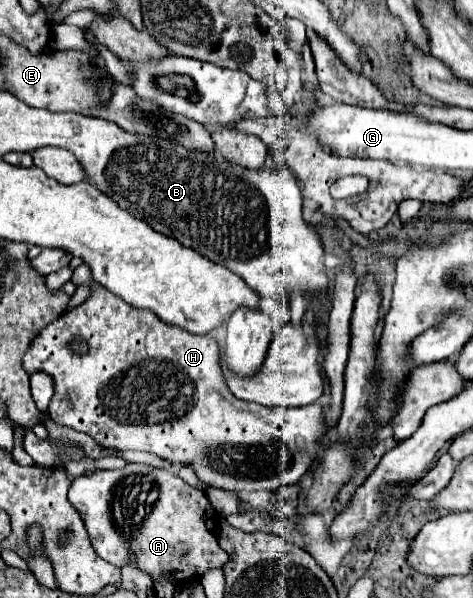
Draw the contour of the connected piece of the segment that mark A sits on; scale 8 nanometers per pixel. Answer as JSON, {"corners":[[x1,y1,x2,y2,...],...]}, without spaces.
{"corners":[[127,464,121,470,97,470,91,474,83,474,71,484,69,502,81,514,91,536,91,544,103,560,115,566,125,566,129,562,129,552,135,552,139,558,139,568,151,572,153,580,171,572,183,574,173,576,173,580,177,578,177,582,201,578,205,570,221,568,229,558,227,552,219,546,217,536,213,532,215,512,211,510,211,504,207,502,205,494,201,490,191,488,187,482,183,482,169,470,151,468,147,464]]}

